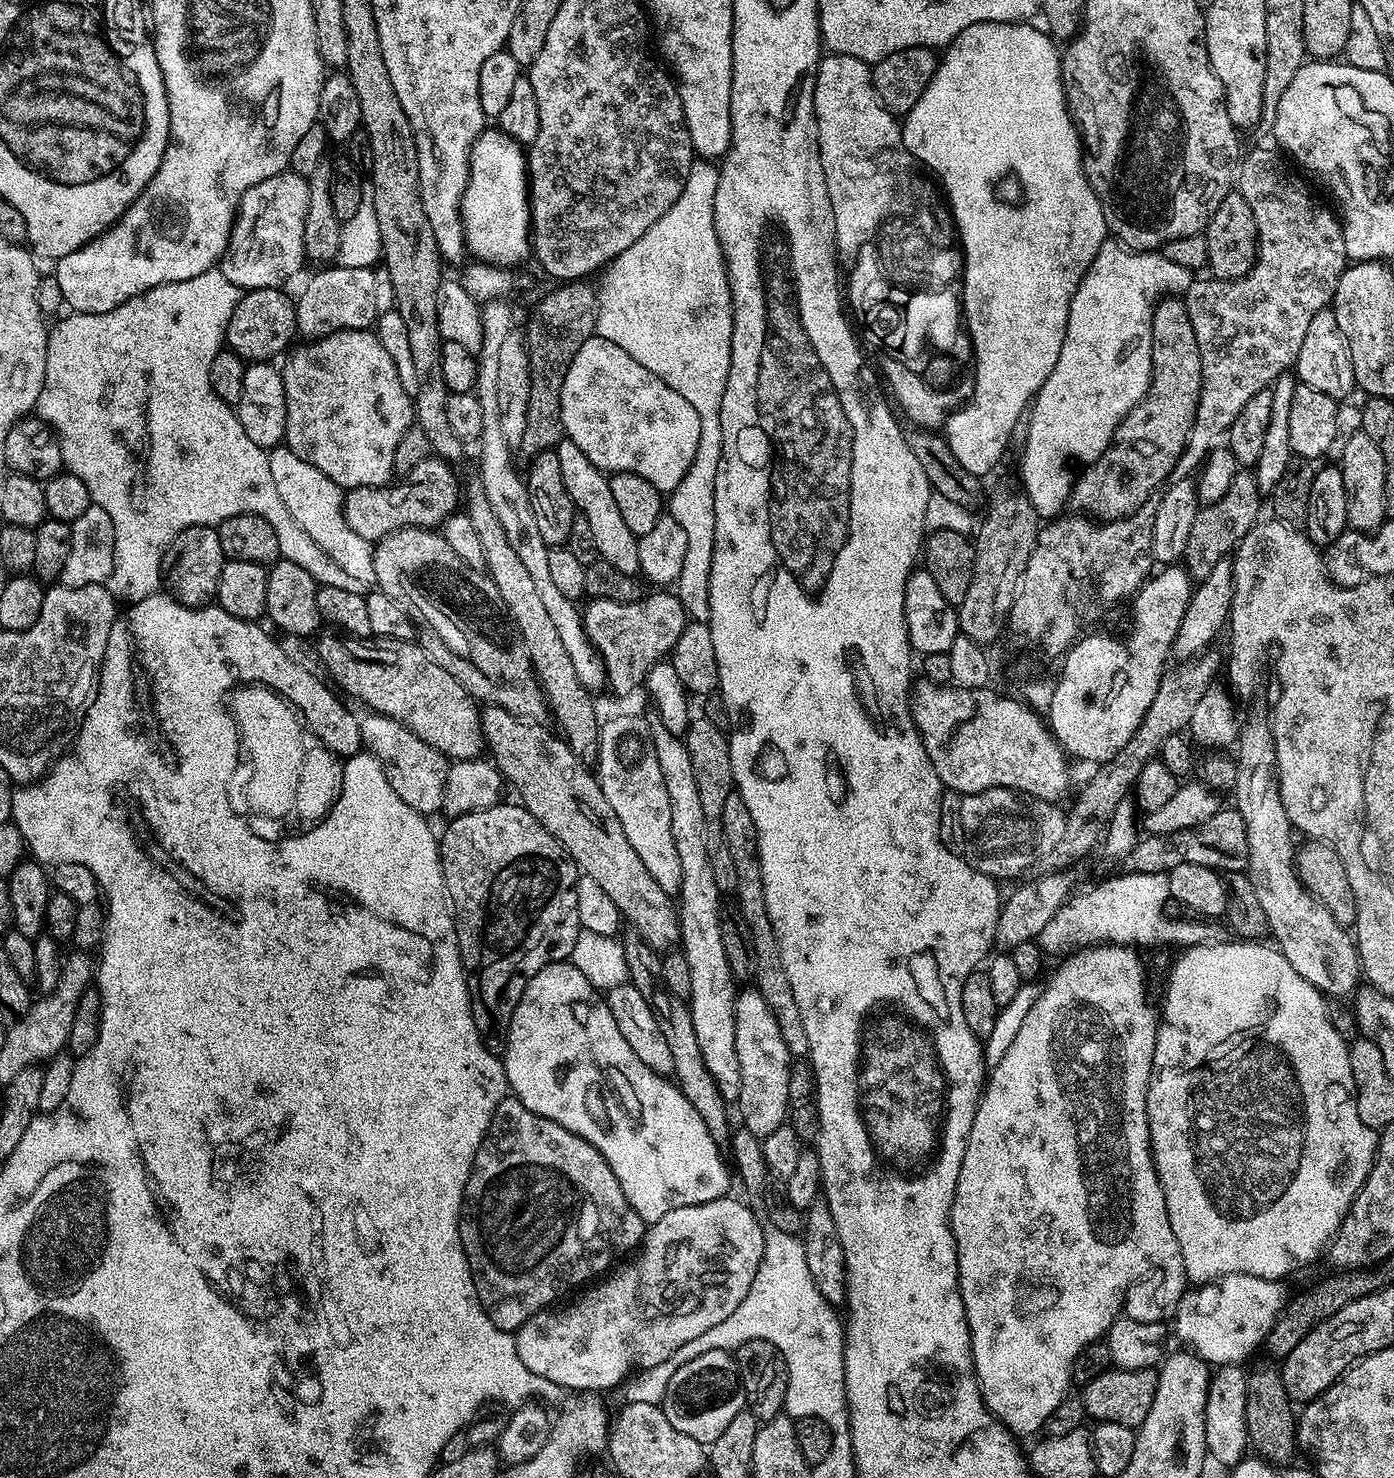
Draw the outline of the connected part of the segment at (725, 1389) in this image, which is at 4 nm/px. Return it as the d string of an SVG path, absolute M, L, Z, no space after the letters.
M710 1350L686 1362L682 1370L674 1370L674 1378L670 1378L670 1386L666 1386L662 1407L674 1430L690 1434L690 1438L705 1446L712 1444L714 1438L726 1430L734 1414L746 1408L744 1383L740 1381L740 1371L736 1369L735 1355L732 1352Z

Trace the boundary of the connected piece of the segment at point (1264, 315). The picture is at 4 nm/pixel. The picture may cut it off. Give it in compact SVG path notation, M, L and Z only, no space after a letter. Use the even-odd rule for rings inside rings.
M1256 148L1238 164L1238 190L1256 212L1255 264L1237 280L1193 279L1182 296L1190 326L1194 326L1194 338L1198 338L1202 362L1200 400L1196 403L1199 427L1216 428L1220 424L1221 429L1228 429L1238 410L1246 406L1244 396L1248 396L1248 392L1257 392L1261 386L1271 385L1281 372L1295 365L1310 318L1331 301L1338 278L1350 263L1344 229L1337 213L1319 204L1312 197L1311 190L1284 165L1285 157L1276 152Z

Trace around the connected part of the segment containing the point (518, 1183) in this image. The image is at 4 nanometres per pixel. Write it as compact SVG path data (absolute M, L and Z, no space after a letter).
M506 1098L502 1102L498 1102L498 1110L494 1110L494 1118L482 1138L480 1149L472 1163L470 1178L466 1182L464 1191L464 1201L460 1207L460 1241L472 1271L480 1304L486 1310L490 1322L494 1322L494 1326L498 1326L503 1332L515 1334L531 1316L551 1309L555 1305L552 1303L559 1296L574 1291L579 1284L587 1285L589 1282L603 1277L617 1263L615 1260L619 1256L626 1255L631 1248L632 1251L639 1249L645 1231L646 1221L628 1205L628 1199L626 1194L622 1194L622 1186L618 1182L618 1178L614 1178L614 1170L610 1170L606 1158L602 1158L600 1151L594 1146L590 1146L590 1142L586 1142L578 1134L566 1130L566 1126L558 1126L558 1122L550 1122L550 1118L542 1118L538 1114L534 1114L534 1110L526 1110L526 1106L522 1106L522 1102L518 1099Z

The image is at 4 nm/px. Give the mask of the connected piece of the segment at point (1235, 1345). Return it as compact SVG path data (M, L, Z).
M1232 1272L1228 1276L1212 1280L1207 1284L1189 1287L1178 1302L1174 1315L1176 1336L1184 1343L1181 1345L1185 1349L1191 1350L1210 1366L1243 1365L1244 1359L1255 1348L1257 1351L1263 1345L1264 1339L1268 1337L1268 1331L1276 1325L1276 1319L1284 1311L1286 1295L1284 1296L1282 1285L1280 1280L1264 1280L1254 1274Z

